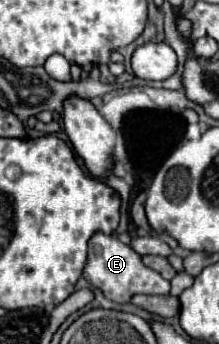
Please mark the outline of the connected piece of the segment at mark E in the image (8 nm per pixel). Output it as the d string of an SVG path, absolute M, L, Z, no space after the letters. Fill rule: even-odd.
M94 234L88 242L88 264L84 268L84 278L100 288L108 300L128 302L134 294L170 294L170 282L164 280L158 272L142 264L142 256L134 252L128 244L120 242L116 236Z

